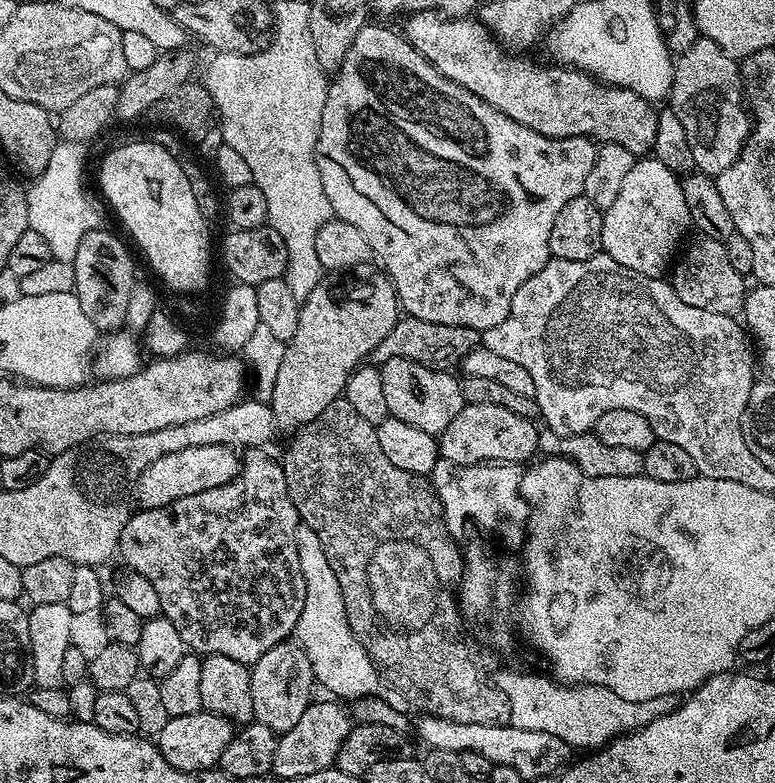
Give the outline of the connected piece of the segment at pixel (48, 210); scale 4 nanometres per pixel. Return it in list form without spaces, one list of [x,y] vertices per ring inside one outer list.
[[[57,143],[50,155],[50,162],[39,176],[31,181],[28,194],[28,226],[38,230],[50,245],[52,259],[72,262],[78,254],[78,242],[88,232],[101,227],[102,220],[94,205],[84,193],[84,151],[85,145]]]

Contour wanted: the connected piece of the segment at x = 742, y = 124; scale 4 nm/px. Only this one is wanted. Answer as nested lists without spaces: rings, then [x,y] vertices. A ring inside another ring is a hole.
[[[697,35],[695,42],[685,52],[675,57],[672,70],[672,91],[670,110],[678,114],[678,122],[686,130],[686,142],[690,142],[690,151],[694,153],[695,171],[704,172],[713,178],[722,174],[738,158],[744,143],[748,141],[750,116],[740,87],[740,65],[733,57],[727,56],[710,37]]]

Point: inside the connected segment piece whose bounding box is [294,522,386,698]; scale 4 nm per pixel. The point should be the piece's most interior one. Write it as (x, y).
(340, 663)

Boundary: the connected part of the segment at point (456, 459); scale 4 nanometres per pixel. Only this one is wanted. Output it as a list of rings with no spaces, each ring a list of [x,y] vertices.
[[[465,404],[438,437],[440,459],[451,464],[523,465],[524,460],[531,461],[537,455],[539,433],[540,428],[533,421],[514,414],[514,410],[506,410],[506,406]]]

